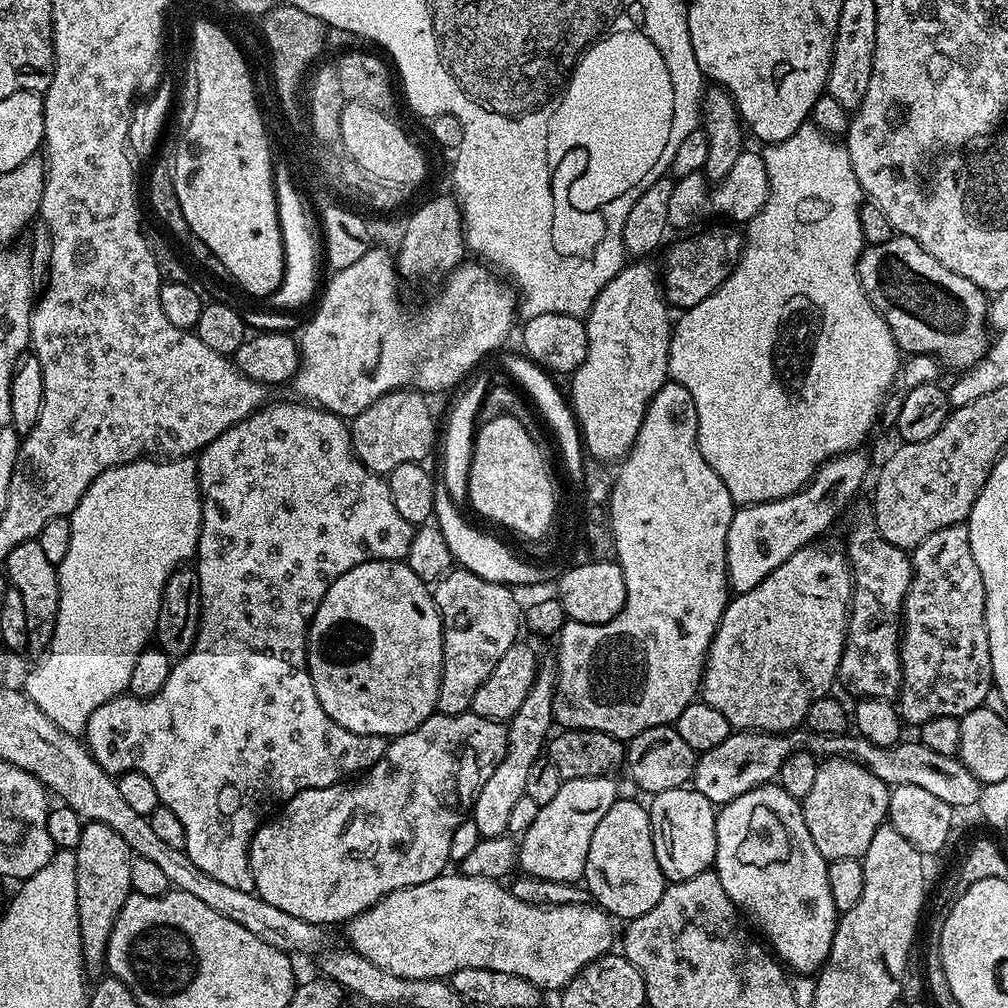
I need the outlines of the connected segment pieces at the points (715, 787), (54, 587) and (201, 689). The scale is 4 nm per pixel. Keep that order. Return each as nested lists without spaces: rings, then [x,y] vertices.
[[[733,731],[726,742],[714,746],[714,750],[699,753],[690,781],[691,787],[710,798],[712,804],[719,806],[738,798],[738,794],[746,794],[746,790],[754,790],[775,781],[780,775],[782,762],[786,762],[794,751],[792,738],[788,734]]]
[[[35,539],[22,542],[22,546],[14,546],[14,550],[10,550],[8,557],[2,561],[2,568],[8,574],[9,585],[22,594],[23,607],[26,610],[27,651],[43,653],[52,640],[58,618],[60,573],[57,565],[46,558],[39,539]]]
[[[287,398],[281,404],[265,403],[264,407],[260,408],[254,414],[250,414],[242,422],[238,422],[234,426],[230,426],[230,430],[226,430],[222,434],[218,434],[218,438],[214,438],[214,442],[210,442],[204,448],[201,448],[196,460],[196,477],[200,483],[200,499],[202,500],[202,526],[200,527],[200,541],[196,547],[196,556],[194,567],[198,574],[198,582],[200,583],[200,629],[196,635],[194,646],[190,650],[190,654],[186,654],[181,660],[175,661],[170,670],[170,678],[166,678],[166,686],[162,686],[162,690],[157,696],[151,696],[145,700],[139,700],[137,696],[131,694],[121,694],[115,696],[110,702],[106,702],[102,706],[98,706],[98,710],[94,710],[94,714],[90,714],[88,724],[84,727],[82,733],[83,739],[86,741],[86,747],[92,753],[92,757],[98,762],[98,766],[102,766],[102,770],[119,774],[121,772],[137,772],[138,774],[146,774],[146,778],[150,778],[151,784],[158,790],[158,798],[161,805],[170,810],[174,810],[174,815],[182,821],[182,830],[186,830],[186,846],[184,851],[188,853],[190,862],[194,862],[194,866],[198,866],[198,870],[203,870],[204,873],[210,874],[210,878],[215,878],[217,882],[224,883],[225,886],[234,886],[238,890],[246,890],[247,892],[255,892],[254,874],[248,865],[248,846],[252,843],[252,836],[260,829],[260,825],[265,820],[269,819],[284,803],[290,798],[294,798],[294,794],[298,794],[307,788],[325,788],[331,784],[340,784],[343,781],[343,776],[355,777],[357,774],[363,774],[369,768],[374,767],[382,758],[386,747],[386,740],[383,736],[359,736],[350,730],[346,730],[342,726],[338,726],[338,722],[334,722],[334,718],[330,718],[330,714],[326,714],[326,710],[322,710],[322,706],[318,702],[318,694],[314,694],[314,682],[308,673],[308,628],[312,625],[314,614],[318,610],[318,606],[322,602],[322,598],[326,594],[326,590],[330,590],[330,586],[338,578],[342,578],[342,574],[346,574],[346,570],[350,570],[354,566],[358,566],[362,562],[370,562],[371,560],[404,560],[410,550],[410,542],[412,541],[412,533],[414,526],[410,522],[406,522],[406,518],[402,518],[402,514],[398,514],[398,510],[394,506],[394,498],[390,498],[390,490],[388,489],[388,481],[383,475],[371,472],[361,462],[356,453],[352,450],[352,433],[349,425],[346,423],[345,417],[335,416],[334,413],[326,411],[324,408],[318,408],[315,404],[307,402],[297,402],[295,399]]]

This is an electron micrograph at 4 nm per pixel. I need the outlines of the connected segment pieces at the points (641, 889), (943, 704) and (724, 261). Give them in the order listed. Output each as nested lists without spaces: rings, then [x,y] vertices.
[[[618,798],[614,806],[602,814],[602,822],[598,822],[598,827],[594,829],[594,838],[590,838],[590,854],[586,854],[582,884],[589,897],[617,921],[633,920],[646,914],[646,910],[654,910],[654,906],[658,906],[658,898],[662,898],[666,881],[658,866],[658,858],[654,858],[654,838],[650,830],[648,809],[643,803],[640,805],[636,800]]]
[[[967,523],[946,526],[942,530],[934,530],[930,538],[922,538],[918,546],[911,549],[912,581],[910,590],[904,599],[904,611],[902,613],[902,635],[900,638],[900,665],[902,666],[902,682],[898,697],[898,711],[900,719],[905,725],[919,726],[930,722],[930,718],[946,718],[947,716],[962,717],[970,710],[981,707],[984,700],[993,691],[992,663],[990,662],[990,638],[986,630],[986,594],[982,586],[982,574],[978,574],[978,566],[974,562],[974,554],[970,554],[970,534]]]
[[[708,228],[705,232],[695,232],[688,234],[693,234],[693,236],[678,241],[664,256],[664,268],[662,267],[664,298],[676,310],[694,306],[702,302],[702,298],[714,294],[714,290],[718,290],[718,286],[722,286],[722,282],[726,282],[726,278],[730,278],[730,274],[736,269],[736,264],[740,261],[740,255],[744,249],[743,235],[739,231],[736,233],[732,228]]]

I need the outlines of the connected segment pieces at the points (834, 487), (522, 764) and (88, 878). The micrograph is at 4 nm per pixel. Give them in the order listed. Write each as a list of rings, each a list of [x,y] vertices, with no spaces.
[[[857,450],[831,456],[794,494],[761,504],[745,504],[733,511],[730,530],[726,530],[728,586],[733,593],[754,590],[754,586],[758,586],[766,574],[774,574],[790,554],[823,537],[820,535],[864,484],[868,460],[862,453]]]
[[[541,667],[536,673],[536,681],[530,686],[530,694],[526,694],[526,698],[522,700],[522,706],[518,706],[518,710],[514,713],[512,719],[507,721],[508,749],[502,758],[502,762],[498,762],[498,766],[494,766],[494,774],[490,774],[490,778],[486,778],[486,786],[482,786],[482,790],[478,790],[478,798],[472,803],[470,823],[478,826],[478,834],[482,838],[494,838],[495,836],[505,835],[508,832],[510,809],[517,804],[518,798],[522,798],[525,795],[526,774],[530,770],[530,766],[534,766],[534,762],[541,759],[542,749],[553,731],[551,728],[554,728],[552,712],[556,707],[558,707],[558,693],[556,690],[555,671],[551,667]]]
[[[88,822],[81,830],[81,841],[74,849],[78,874],[78,926],[82,934],[82,954],[85,965],[103,965],[108,955],[108,943],[114,924],[128,896],[133,895],[130,882],[132,851],[118,834],[102,822]]]

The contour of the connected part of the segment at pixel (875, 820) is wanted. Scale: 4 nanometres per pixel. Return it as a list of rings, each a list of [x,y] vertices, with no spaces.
[[[829,756],[819,761],[814,783],[810,792],[804,796],[802,807],[806,818],[806,830],[810,830],[810,838],[814,838],[814,846],[818,846],[820,853],[827,861],[838,858],[863,857],[865,850],[870,846],[870,838],[885,823],[888,814],[889,785],[882,782],[866,770],[864,764],[857,760],[850,760],[843,756]]]

